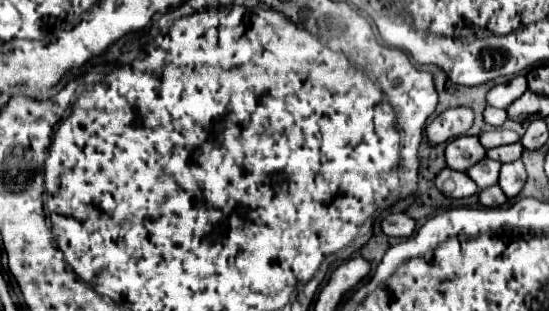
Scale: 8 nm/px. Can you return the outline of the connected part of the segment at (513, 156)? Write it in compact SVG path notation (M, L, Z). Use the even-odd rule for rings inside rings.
M515 142L515 144L507 144L507 146L497 146L493 150L487 152L487 158L491 160L497 160L497 162L513 162L513 160L519 160L523 154L523 146L521 142Z

